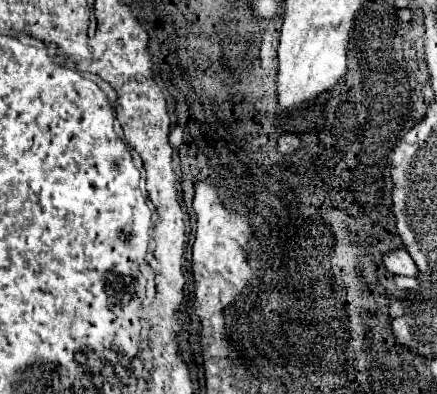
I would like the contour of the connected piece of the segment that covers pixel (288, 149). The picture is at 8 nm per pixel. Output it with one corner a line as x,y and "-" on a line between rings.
282,134
282,136
278,138
278,148
280,148
280,152
284,152
284,154
296,152
298,146
300,146
300,142
298,142
298,138
292,136
292,134

